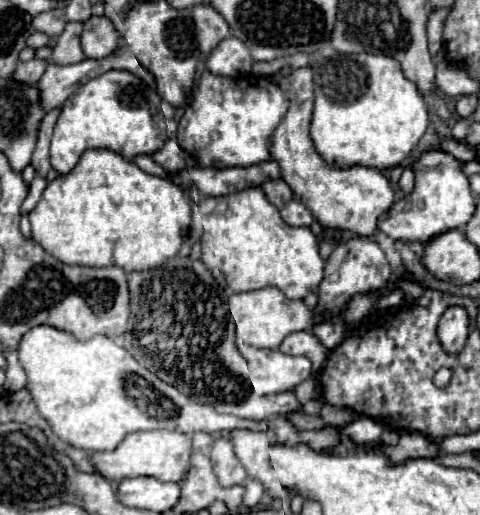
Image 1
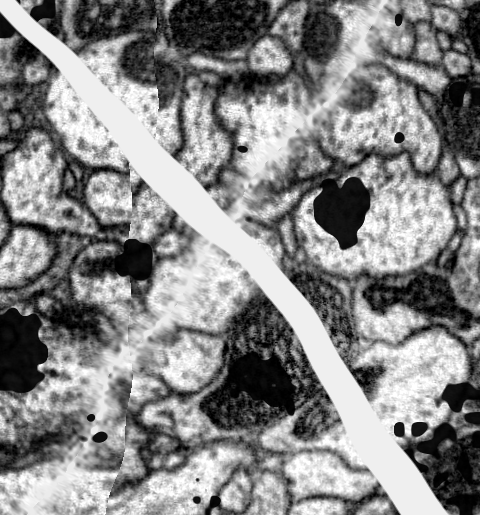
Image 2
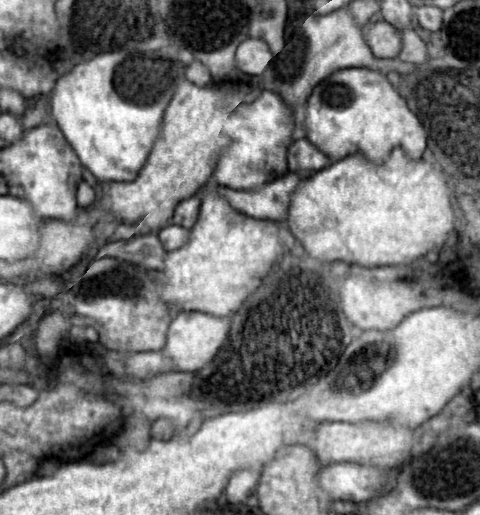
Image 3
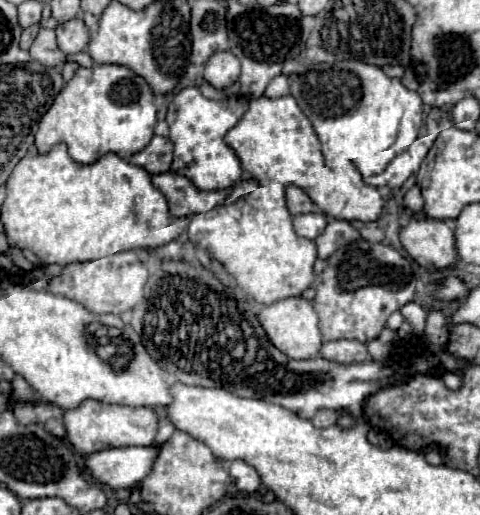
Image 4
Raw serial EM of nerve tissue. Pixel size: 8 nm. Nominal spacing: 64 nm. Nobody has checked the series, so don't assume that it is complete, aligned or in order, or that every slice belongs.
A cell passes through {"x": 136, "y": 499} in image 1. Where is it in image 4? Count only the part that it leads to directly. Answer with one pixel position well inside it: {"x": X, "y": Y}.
{"x": 123, "y": 468}

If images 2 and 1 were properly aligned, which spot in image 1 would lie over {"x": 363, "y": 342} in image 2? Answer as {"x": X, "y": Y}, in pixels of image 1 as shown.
{"x": 120, "y": 336}

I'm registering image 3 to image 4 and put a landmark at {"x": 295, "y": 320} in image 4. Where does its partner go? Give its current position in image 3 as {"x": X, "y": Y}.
{"x": 188, "y": 333}

